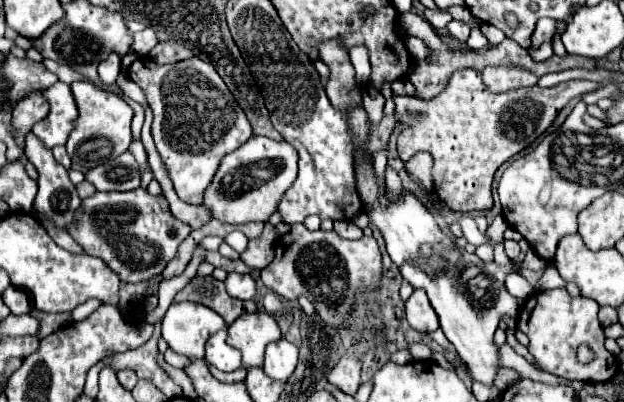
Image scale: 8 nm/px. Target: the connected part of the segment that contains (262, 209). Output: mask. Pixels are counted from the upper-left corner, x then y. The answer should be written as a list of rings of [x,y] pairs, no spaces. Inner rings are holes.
[[[251,136],[235,152],[229,152],[215,172],[207,192],[203,196],[203,206],[213,218],[225,224],[245,224],[245,222],[267,222],[277,210],[279,198],[297,178],[297,150],[287,142],[275,142],[265,136]]]

